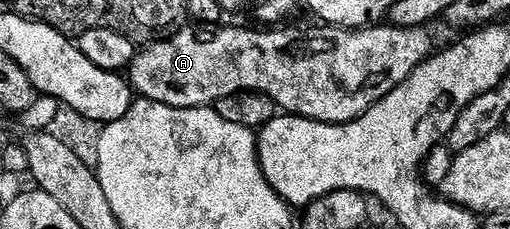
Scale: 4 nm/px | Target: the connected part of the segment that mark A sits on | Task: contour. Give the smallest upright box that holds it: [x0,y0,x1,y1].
[129,25,436,123]

